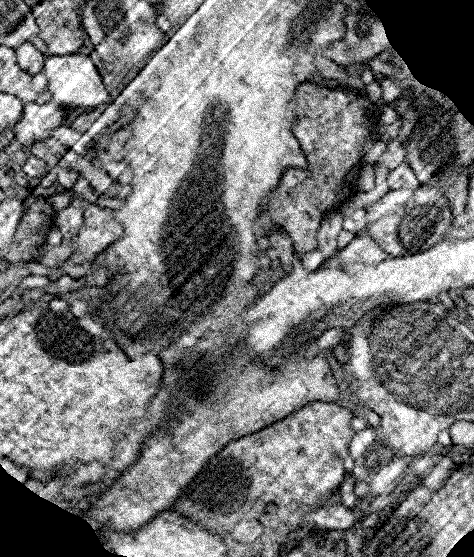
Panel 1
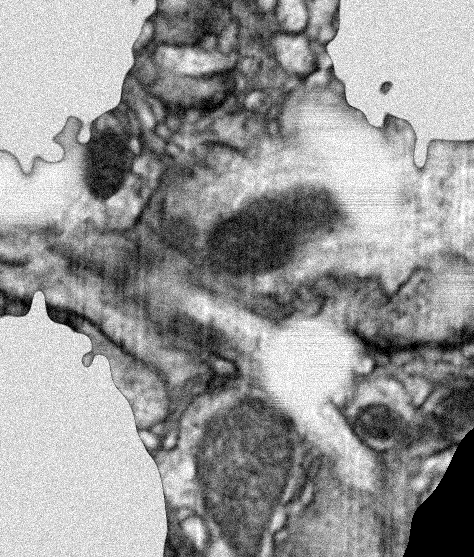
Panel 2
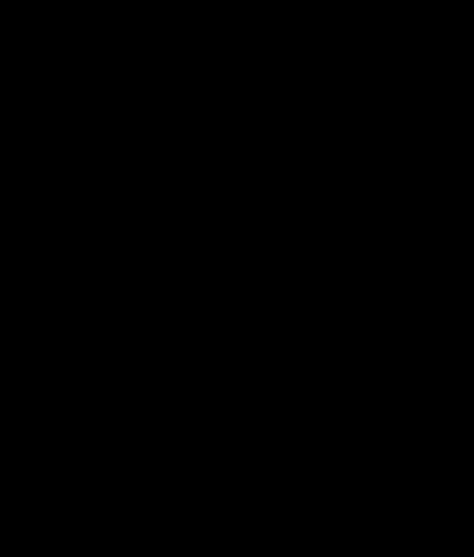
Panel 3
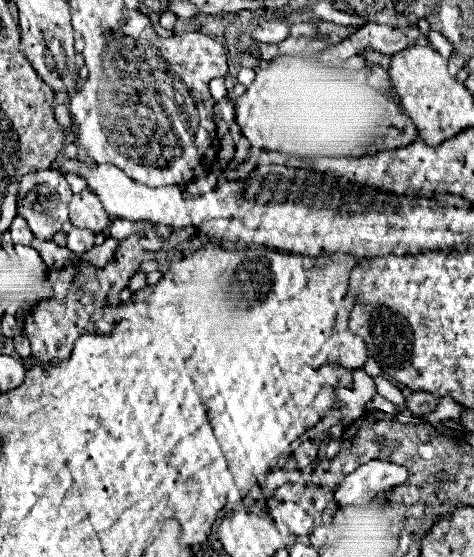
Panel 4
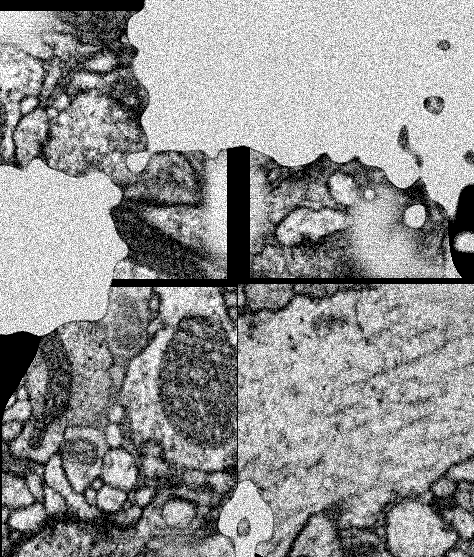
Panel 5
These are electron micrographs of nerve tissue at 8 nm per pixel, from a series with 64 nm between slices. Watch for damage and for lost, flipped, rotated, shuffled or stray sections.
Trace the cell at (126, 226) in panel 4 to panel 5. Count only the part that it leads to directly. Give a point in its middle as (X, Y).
(145, 495)

